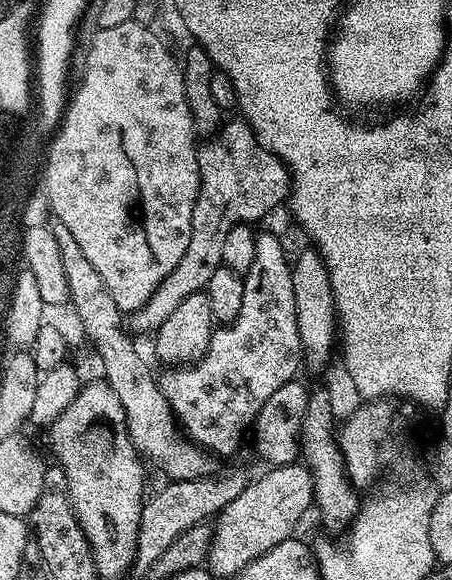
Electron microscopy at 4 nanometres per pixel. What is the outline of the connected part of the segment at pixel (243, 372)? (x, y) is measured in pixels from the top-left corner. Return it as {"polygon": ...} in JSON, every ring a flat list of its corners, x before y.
{"polygon":[[257,232,255,242,255,262,244,272,243,306,239,306,239,318,231,324,217,326,213,337,203,354,203,358,188,366,173,366,159,376,162,394,169,403,169,409,177,418,177,423,186,436,217,456,233,456,245,444,245,436,250,435,263,402,279,390,288,380,298,375,297,367,302,367,303,357,299,342,299,322,295,322,295,286,291,286,293,269,290,257,285,257,285,248,273,232]]}

